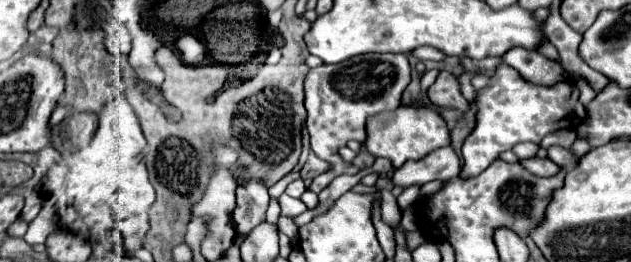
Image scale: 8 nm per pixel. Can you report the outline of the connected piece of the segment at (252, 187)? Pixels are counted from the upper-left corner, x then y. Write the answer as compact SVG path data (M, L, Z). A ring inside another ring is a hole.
M249 181L237 189L237 207L233 211L233 225L238 235L247 234L259 221L265 221L269 207L267 187L261 181Z

